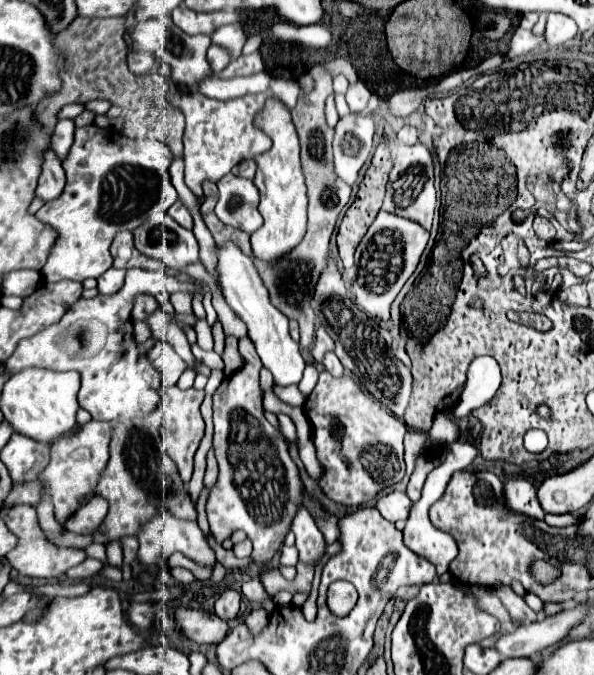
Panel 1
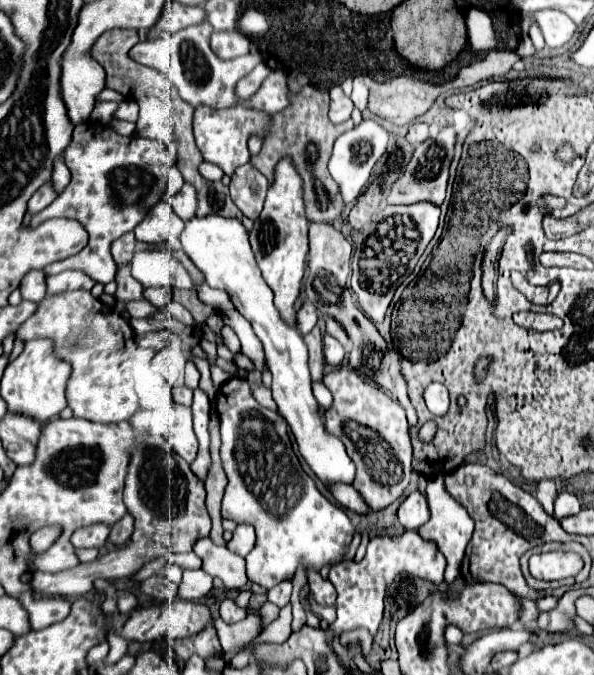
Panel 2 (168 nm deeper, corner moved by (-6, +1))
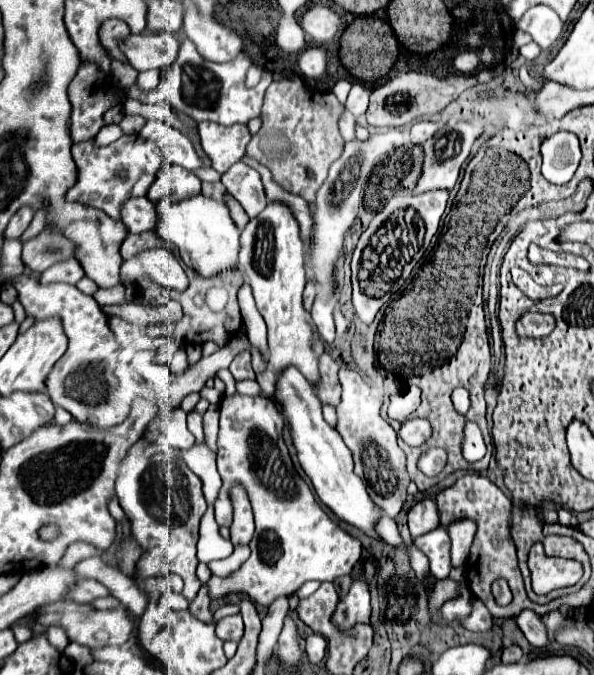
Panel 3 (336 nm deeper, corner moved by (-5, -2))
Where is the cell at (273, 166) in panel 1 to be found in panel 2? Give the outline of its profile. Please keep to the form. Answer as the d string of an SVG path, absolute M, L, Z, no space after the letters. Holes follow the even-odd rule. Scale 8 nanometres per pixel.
M283 156L279 164L275 166L273 186L267 192L265 208L255 222L255 228L251 230L251 248L255 252L255 260L263 272L265 282L275 294L275 306L281 312L289 324L295 324L295 310L293 304L301 290L301 280L305 272L305 260L307 260L307 230L309 220L305 216L305 204L303 204L303 180L293 168L291 156Z

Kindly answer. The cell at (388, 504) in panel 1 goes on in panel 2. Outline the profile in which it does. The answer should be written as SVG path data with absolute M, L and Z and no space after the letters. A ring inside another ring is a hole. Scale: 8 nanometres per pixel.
M411 492L403 504L397 510L397 520L403 524L407 530L417 530L429 520L429 510L427 510L427 500L421 492Z

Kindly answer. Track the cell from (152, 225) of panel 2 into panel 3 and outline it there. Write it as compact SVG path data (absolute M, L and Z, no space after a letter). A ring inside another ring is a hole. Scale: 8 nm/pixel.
M130 197L120 207L120 219L130 233L150 231L156 223L156 209L148 197Z

